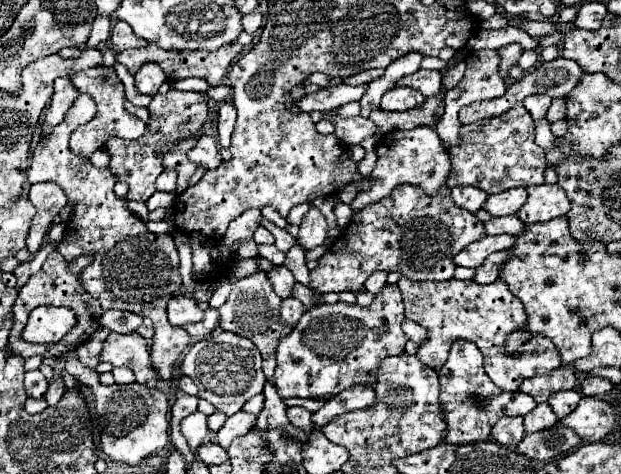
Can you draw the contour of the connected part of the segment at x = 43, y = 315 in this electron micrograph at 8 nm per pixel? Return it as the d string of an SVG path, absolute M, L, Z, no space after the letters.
M36 307L28 317L22 339L28 343L56 343L62 339L62 335L66 335L70 325L74 325L74 313L70 309L66 309L66 307Z

